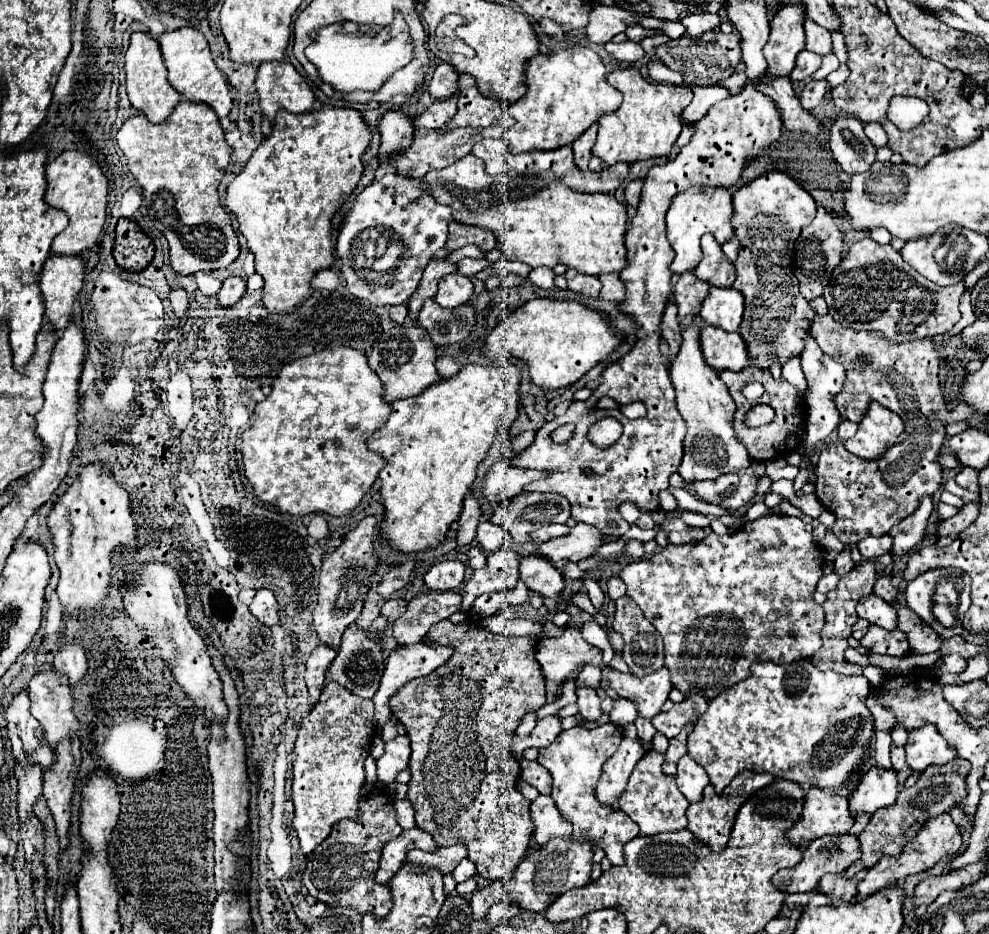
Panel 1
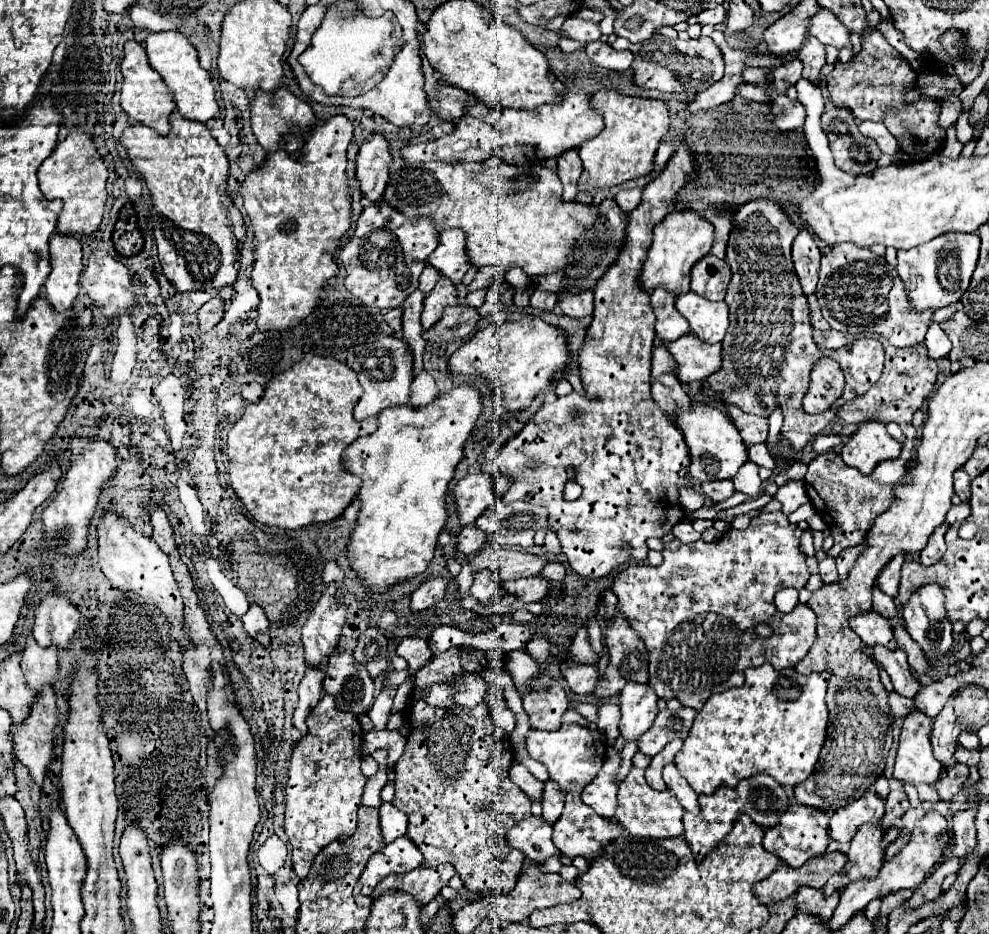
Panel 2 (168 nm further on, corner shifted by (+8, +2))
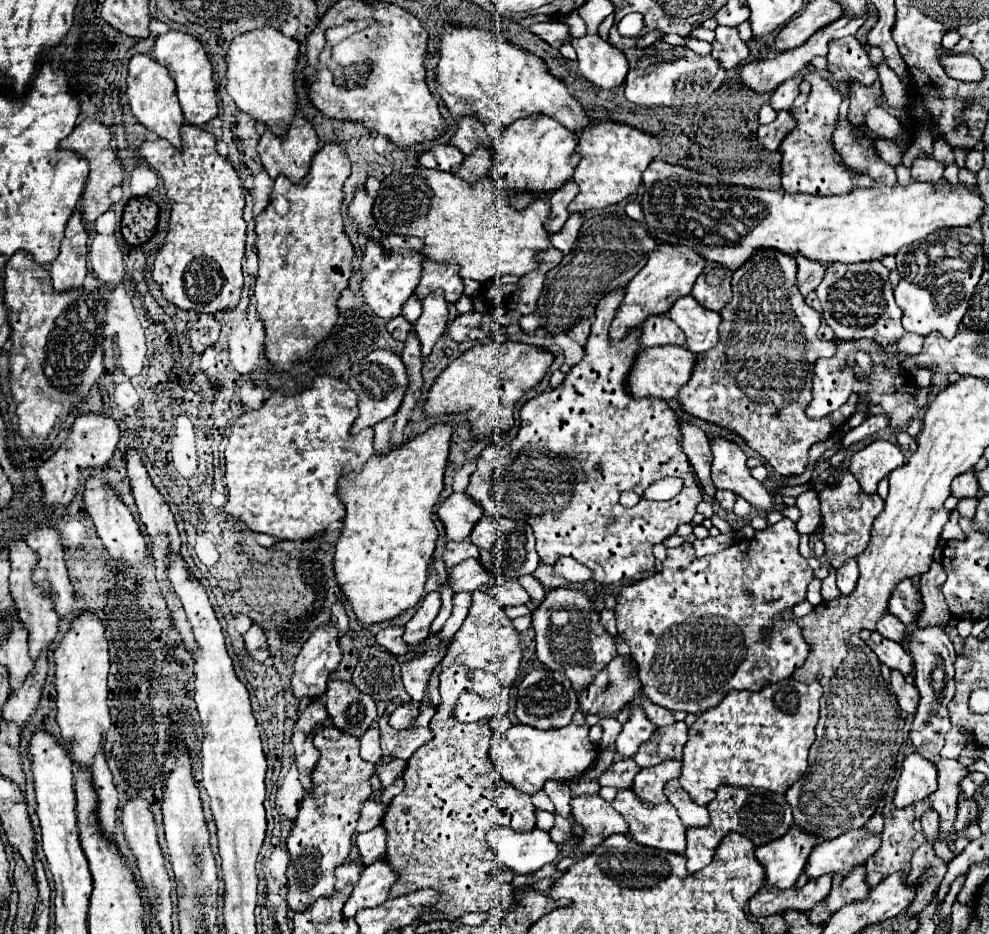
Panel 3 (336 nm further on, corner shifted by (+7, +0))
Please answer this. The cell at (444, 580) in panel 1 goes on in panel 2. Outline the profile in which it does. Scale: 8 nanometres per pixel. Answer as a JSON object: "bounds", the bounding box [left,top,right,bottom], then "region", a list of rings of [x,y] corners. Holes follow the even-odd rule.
{"bounds":[412,577,448,611],"region":[[[430,577],[426,579],[412,595],[412,609],[414,611],[424,611],[428,607],[432,607],[436,601],[440,601],[446,593],[446,587],[448,587],[448,579],[446,577]]]}

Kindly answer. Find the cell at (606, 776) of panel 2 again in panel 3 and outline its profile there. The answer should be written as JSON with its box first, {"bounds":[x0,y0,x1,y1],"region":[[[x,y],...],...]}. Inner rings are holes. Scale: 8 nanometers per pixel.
{"bounds":[571,795,627,855],"region":[[[579,795],[571,799],[571,813],[583,827],[583,835],[575,845],[575,855],[589,855],[601,841],[613,833],[627,835],[627,821],[599,795]]]}

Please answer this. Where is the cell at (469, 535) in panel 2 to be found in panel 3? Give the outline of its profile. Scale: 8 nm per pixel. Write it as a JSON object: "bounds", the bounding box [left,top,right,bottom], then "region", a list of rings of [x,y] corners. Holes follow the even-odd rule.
{"bounds":[443,539,479,569],"region":[[[469,539],[467,541],[447,541],[445,551],[443,551],[443,561],[449,569],[469,557],[479,559],[479,549]]]}

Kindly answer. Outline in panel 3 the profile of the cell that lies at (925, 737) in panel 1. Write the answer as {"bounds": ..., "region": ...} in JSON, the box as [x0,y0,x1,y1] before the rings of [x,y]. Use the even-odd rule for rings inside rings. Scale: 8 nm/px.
{"bounds":[895,753,937,809],"region":[[[919,753],[909,755],[903,761],[903,771],[895,789],[895,807],[903,809],[917,801],[925,801],[937,791],[937,771],[935,765],[923,759]]]}

